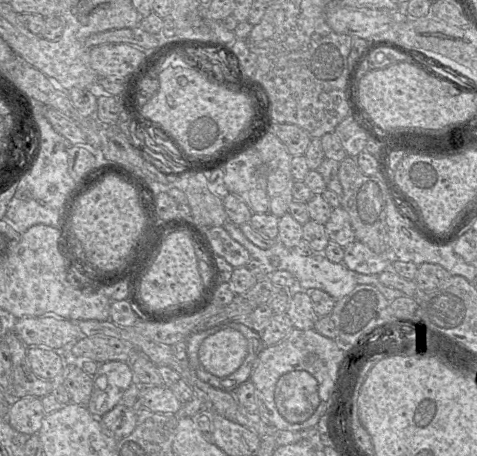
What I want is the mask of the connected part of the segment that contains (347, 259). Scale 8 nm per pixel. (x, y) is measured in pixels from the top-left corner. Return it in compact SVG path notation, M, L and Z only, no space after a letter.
M360 241L344 247L343 263L352 271L366 275L379 275L391 267L392 257L381 256Z

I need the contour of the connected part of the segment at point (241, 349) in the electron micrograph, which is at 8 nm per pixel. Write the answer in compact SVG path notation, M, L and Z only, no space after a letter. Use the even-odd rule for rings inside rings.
M223 328L209 335L198 350L200 365L217 377L237 371L249 350L246 336L234 328Z

